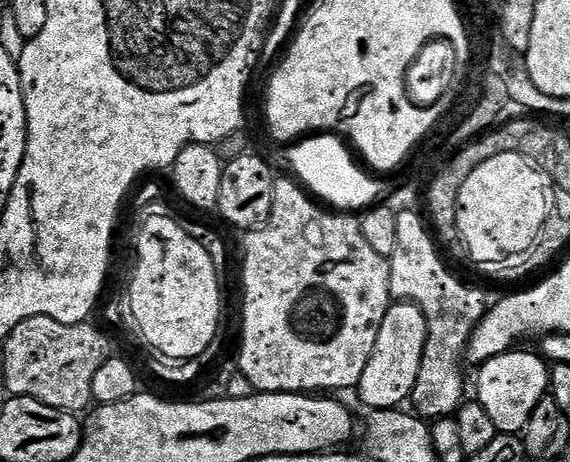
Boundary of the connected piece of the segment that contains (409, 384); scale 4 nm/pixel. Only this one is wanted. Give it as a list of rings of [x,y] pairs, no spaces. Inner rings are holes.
[[[400,301],[390,304],[380,326],[367,368],[357,386],[357,393],[368,410],[394,410],[412,396],[418,381],[419,366],[422,364],[426,345],[426,318],[413,303]]]

